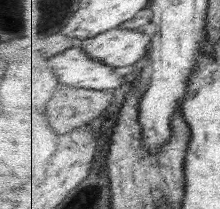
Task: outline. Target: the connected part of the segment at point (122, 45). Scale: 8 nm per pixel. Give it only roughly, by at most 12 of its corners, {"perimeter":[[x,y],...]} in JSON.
{"perimeter":[[119,27],[79,44],[111,67],[149,54],[152,37]]}

